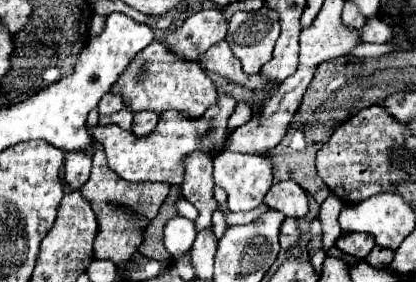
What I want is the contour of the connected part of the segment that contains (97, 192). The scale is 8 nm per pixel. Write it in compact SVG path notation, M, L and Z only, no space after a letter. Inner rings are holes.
M97 147L95 153L93 153L91 177L81 187L81 195L91 203L93 211L97 215L97 223L99 223L99 231L97 231L97 237L95 237L95 257L111 257L111 261L125 263L137 251L139 241L143 241L143 229L145 229L145 225L157 215L157 211L159 211L161 203L165 201L167 193L169 193L169 185L167 183L151 183L151 181L131 183L131 181L121 179L115 171L111 171L107 167L105 149ZM119 205L131 207L143 219L133 221L129 215L117 211Z

